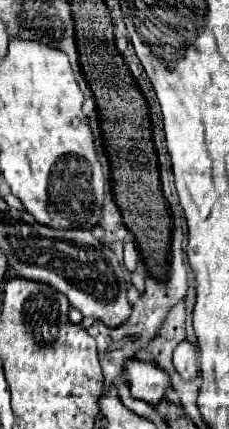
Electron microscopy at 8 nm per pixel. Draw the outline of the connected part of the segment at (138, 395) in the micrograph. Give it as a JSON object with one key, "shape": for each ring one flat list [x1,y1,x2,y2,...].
{"shape":[[133,359,125,363,125,371,129,373,129,387,135,399,143,399,151,405,159,405,165,401,165,393,171,387,171,379,163,369]]}

